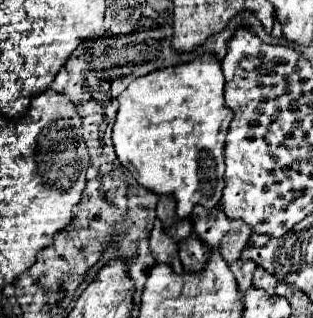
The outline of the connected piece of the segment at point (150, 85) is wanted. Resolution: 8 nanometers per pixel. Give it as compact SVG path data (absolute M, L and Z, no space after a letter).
M202 53L194 61L180 63L180 65L174 65L174 67L156 69L156 71L144 75L144 77L134 79L120 93L118 101L120 101L120 109L116 113L116 123L114 123L114 129L112 129L112 141L114 141L114 149L116 149L116 155L118 155L118 161L122 163L122 167L128 169L142 187L152 189L154 193L160 193L160 195L172 193L176 197L176 205L178 205L176 213L178 213L180 219L188 217L196 203L200 203L204 207L210 207L210 209L216 207L220 197L222 197L222 189L224 189L224 135L226 135L226 127L230 125L230 119L232 119L232 109L228 109L226 103L224 103L224 75L222 75L222 69L220 69L220 59L212 53Z

